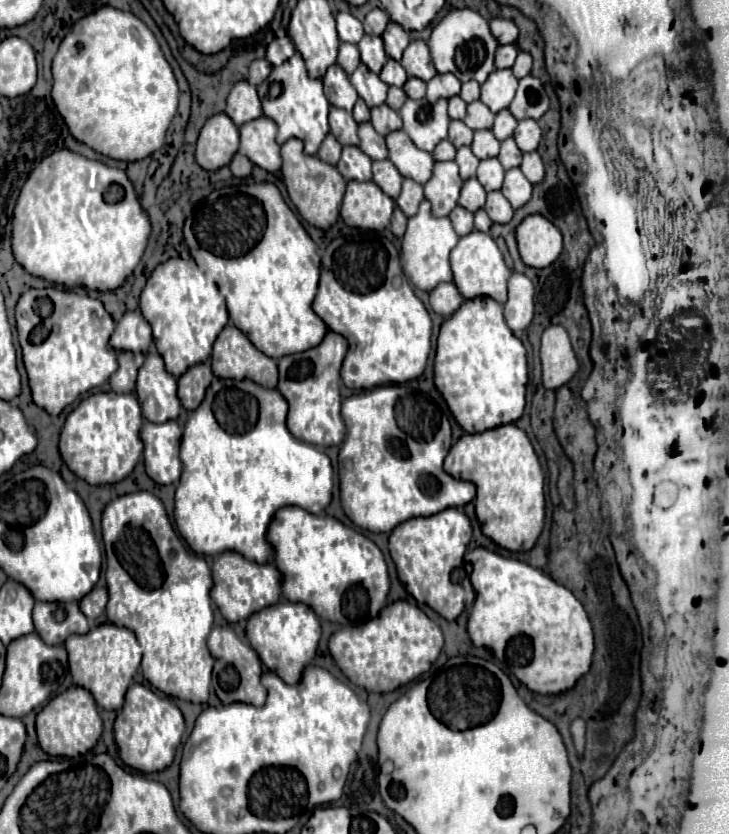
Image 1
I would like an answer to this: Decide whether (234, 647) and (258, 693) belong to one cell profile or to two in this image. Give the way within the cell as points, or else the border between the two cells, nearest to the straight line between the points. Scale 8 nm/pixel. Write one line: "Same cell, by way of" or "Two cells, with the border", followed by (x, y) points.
Same cell, by way of (243, 672)

